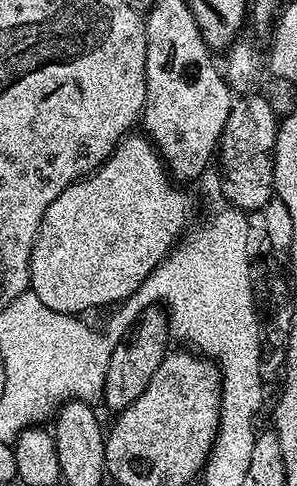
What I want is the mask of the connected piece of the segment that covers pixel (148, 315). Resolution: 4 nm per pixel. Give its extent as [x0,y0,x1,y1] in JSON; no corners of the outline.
[103,305,171,412]

